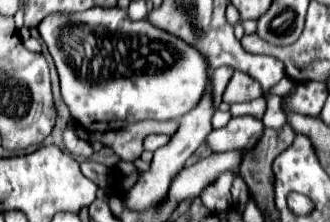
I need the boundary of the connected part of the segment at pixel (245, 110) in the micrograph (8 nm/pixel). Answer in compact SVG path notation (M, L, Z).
M259 97L255 101L249 101L249 103L235 103L231 105L231 115L253 115L257 119L261 119L265 113L265 101Z

